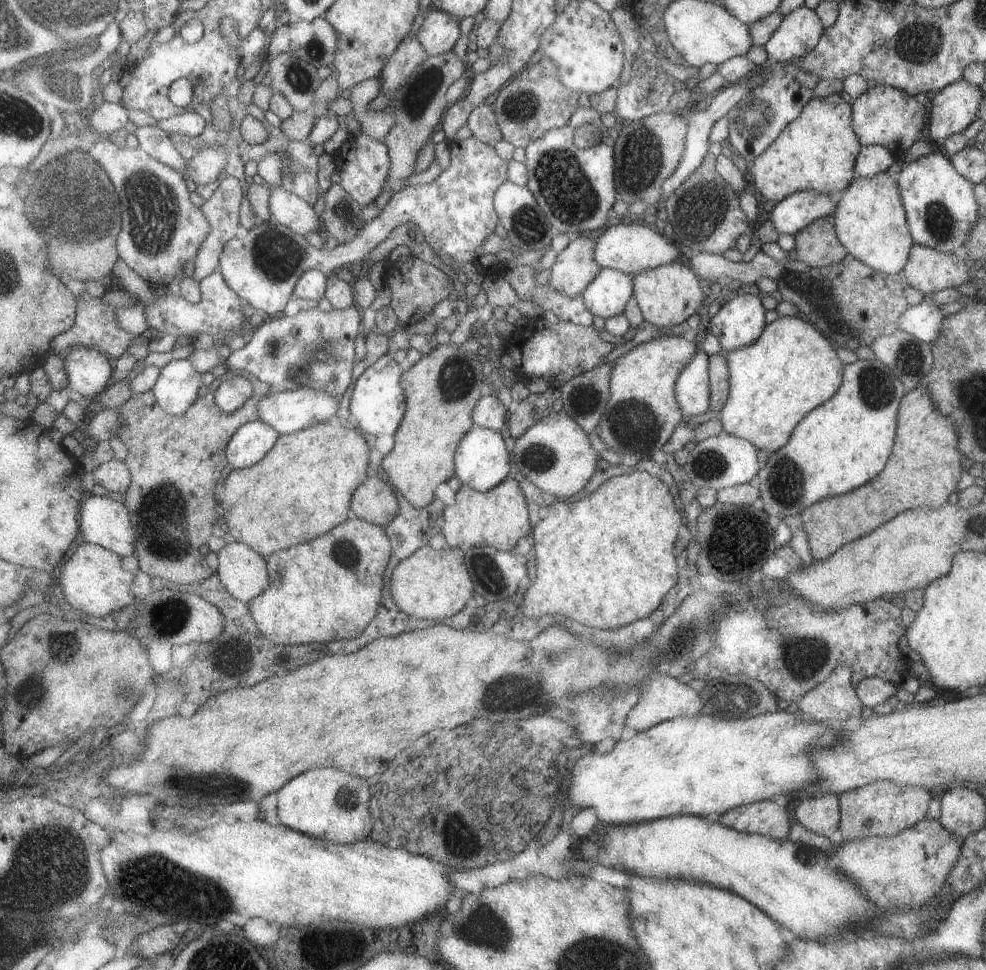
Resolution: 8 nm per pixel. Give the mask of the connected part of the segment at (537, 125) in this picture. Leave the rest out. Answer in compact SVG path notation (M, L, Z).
M545 57L520 71L492 100L505 140L515 147L526 149L554 128L567 126L577 108L581 108L579 98L581 93L565 86L560 79L558 64L552 58Z

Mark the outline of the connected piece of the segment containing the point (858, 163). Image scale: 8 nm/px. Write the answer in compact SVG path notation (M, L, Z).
M860 145L854 162L854 172L861 178L875 176L885 172L893 161L895 155L889 149L879 145Z

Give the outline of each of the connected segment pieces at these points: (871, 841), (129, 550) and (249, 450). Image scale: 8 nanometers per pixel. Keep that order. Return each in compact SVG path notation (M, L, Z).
M925 818L892 837L874 836L842 841L838 845L835 844L836 850L830 858L834 866L846 872L846 875L856 882L856 887L861 889L861 892L864 892L866 897L873 901L873 904L876 904L882 912L905 912L927 905L933 897L938 898L950 870L957 862L961 845L962 839L946 831L937 819Z
M93 495L83 502L79 522L85 542L105 547L122 557L136 554L134 524L127 504Z
M261 419L241 427L228 444L230 470L248 469L260 463L276 446L282 434Z

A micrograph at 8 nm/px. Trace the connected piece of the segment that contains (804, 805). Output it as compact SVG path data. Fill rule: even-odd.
M825 792L825 795L813 798L809 794L802 796L799 800L793 802L794 817L807 829L822 837L828 837L838 829L840 821L838 795L831 792Z

